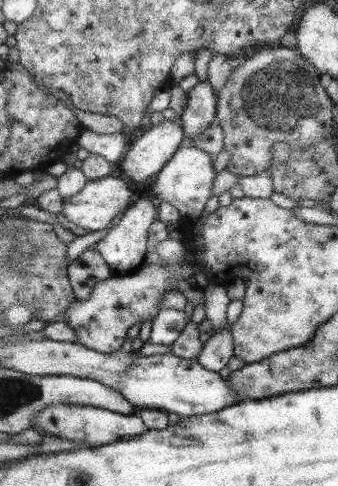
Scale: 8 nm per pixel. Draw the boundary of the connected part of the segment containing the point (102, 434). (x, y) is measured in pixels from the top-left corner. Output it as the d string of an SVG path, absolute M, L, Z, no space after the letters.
M75 404L47 406L33 416L33 426L45 430L48 434L58 436L58 438L85 442L95 447L118 442L123 438L140 436L149 429L145 425L144 419L140 418L138 414L123 415L117 411L104 410L102 407L76 406Z

